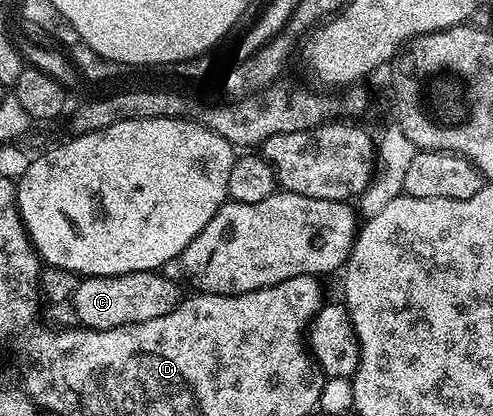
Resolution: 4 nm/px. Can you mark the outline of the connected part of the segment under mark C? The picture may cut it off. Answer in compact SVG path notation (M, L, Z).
M128 272L125 275L82 277L76 286L71 301L82 327L91 329L113 329L125 324L138 324L162 317L179 303L177 288L173 281L162 273Z

